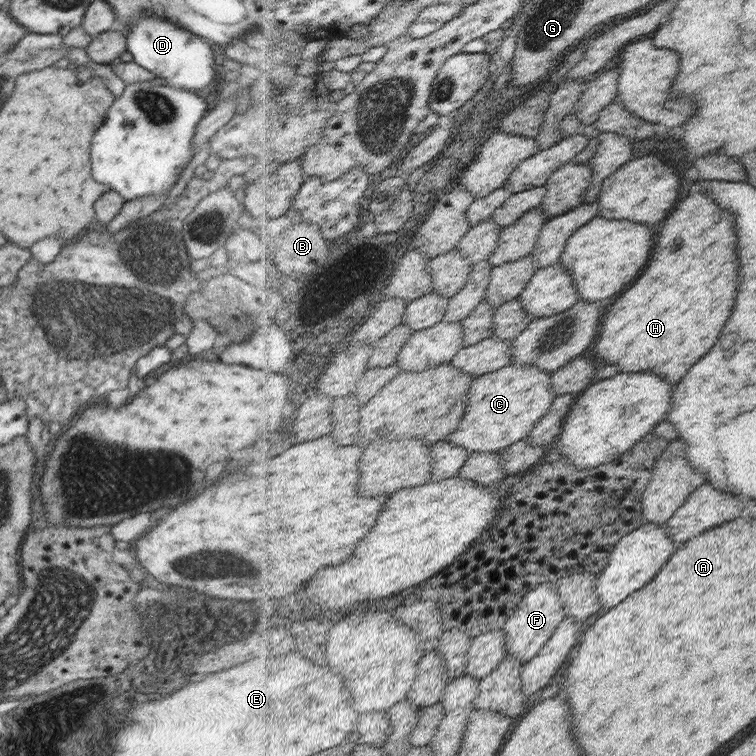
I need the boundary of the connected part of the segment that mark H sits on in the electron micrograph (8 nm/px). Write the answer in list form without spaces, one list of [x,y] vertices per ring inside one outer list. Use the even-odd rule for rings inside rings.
[[[701,180],[690,185],[690,194],[684,194],[668,218],[664,232],[656,240],[651,263],[644,275],[616,301],[604,318],[599,339],[593,348],[594,355],[603,364],[617,364],[619,372],[655,372],[666,376],[665,380],[670,380],[674,386],[680,384],[690,368],[714,346],[722,326],[732,314],[738,286],[738,276],[734,276],[738,274],[734,216],[713,198],[708,198],[702,181],[706,182]]]

